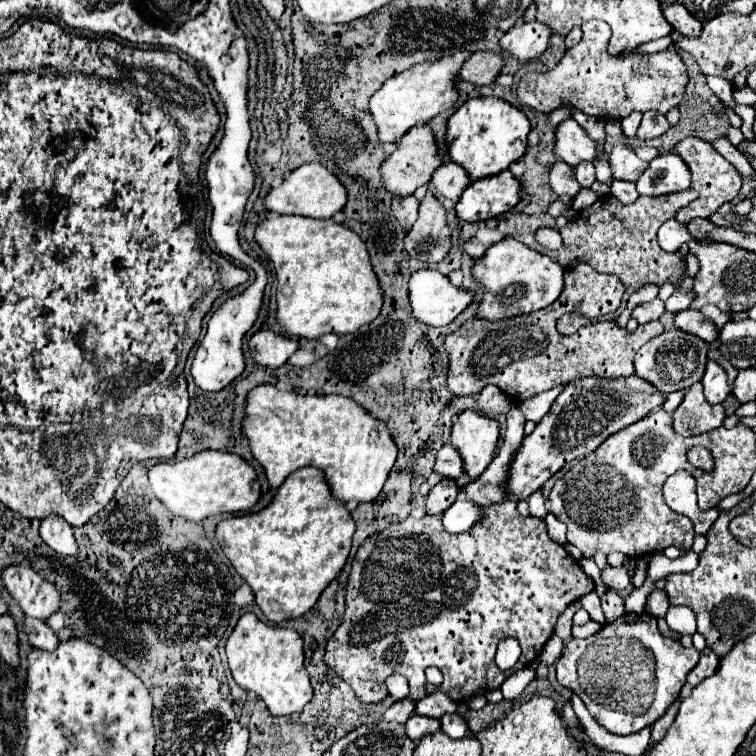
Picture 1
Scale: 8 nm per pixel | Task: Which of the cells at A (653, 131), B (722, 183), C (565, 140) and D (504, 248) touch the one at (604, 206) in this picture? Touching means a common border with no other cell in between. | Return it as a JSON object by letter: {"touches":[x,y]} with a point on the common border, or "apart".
{"A":"apart","B":{"touches":[688,203]},"C":"apart","D":{"touches":[536,250]}}

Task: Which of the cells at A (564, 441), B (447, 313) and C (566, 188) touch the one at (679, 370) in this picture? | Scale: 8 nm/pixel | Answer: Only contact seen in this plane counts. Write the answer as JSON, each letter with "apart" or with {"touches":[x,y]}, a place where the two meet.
{"A":{"touches":[650,384]},"B":"apart","C":"apart"}

